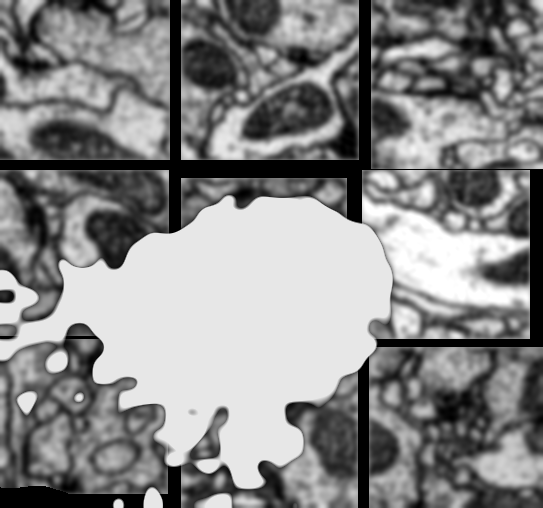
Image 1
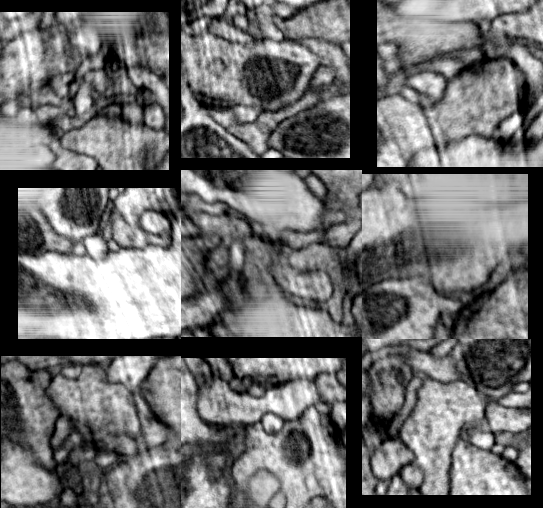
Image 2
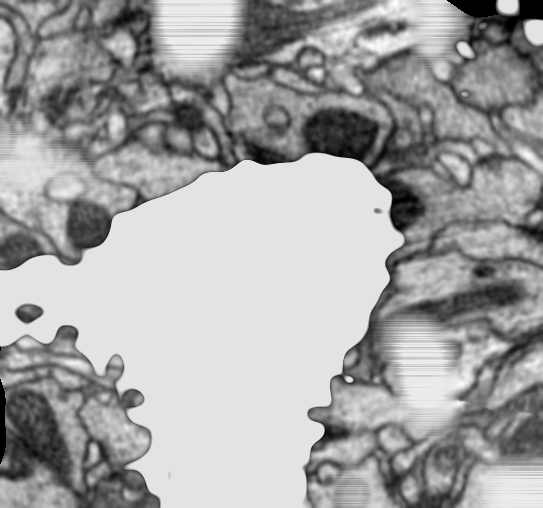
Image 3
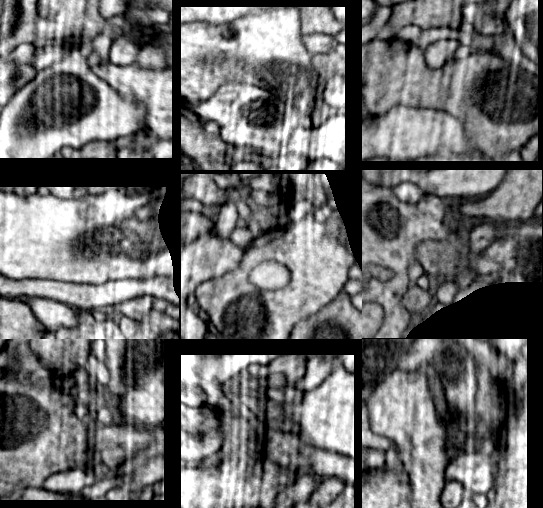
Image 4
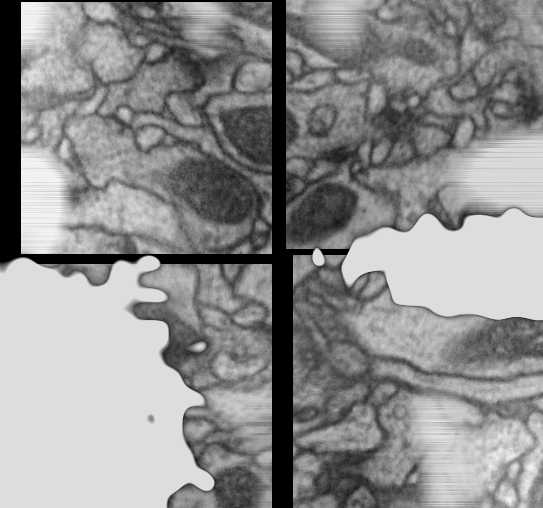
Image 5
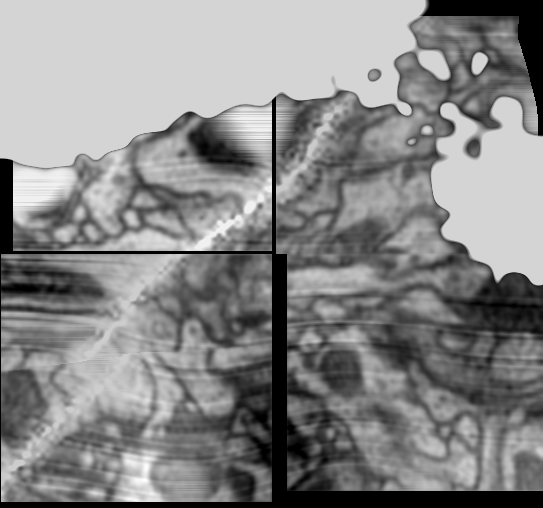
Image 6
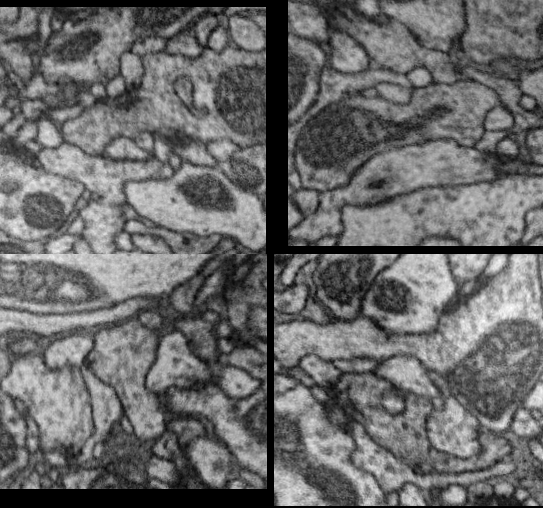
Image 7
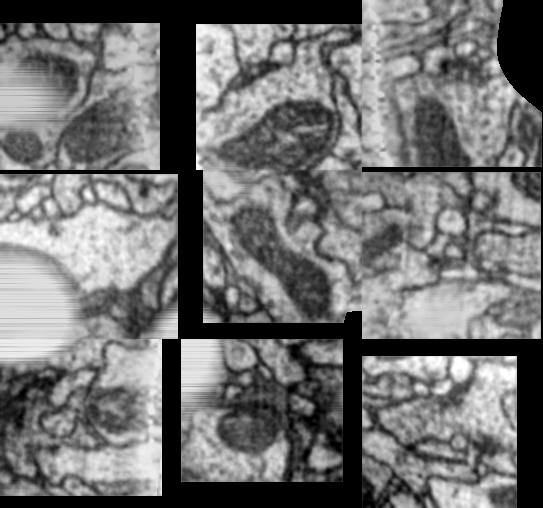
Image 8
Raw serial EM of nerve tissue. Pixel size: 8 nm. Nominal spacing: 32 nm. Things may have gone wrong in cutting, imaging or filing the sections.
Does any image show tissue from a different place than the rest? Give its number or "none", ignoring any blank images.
none

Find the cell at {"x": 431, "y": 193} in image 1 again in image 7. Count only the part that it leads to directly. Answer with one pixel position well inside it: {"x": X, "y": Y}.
{"x": 82, "y": 250}

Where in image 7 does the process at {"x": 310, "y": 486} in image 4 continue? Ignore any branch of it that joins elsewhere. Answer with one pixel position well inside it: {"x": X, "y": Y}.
{"x": 202, "y": 330}

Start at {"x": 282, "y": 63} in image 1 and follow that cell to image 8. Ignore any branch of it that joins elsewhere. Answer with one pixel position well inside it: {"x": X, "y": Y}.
{"x": 502, "y": 462}

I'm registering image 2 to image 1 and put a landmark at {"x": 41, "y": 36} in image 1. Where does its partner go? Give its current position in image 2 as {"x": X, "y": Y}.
{"x": 515, "y": 106}

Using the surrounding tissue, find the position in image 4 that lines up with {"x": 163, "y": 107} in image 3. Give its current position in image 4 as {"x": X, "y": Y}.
{"x": 187, "y": 197}

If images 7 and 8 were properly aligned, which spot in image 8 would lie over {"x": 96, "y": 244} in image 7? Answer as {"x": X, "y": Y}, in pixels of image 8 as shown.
{"x": 63, "y": 198}

